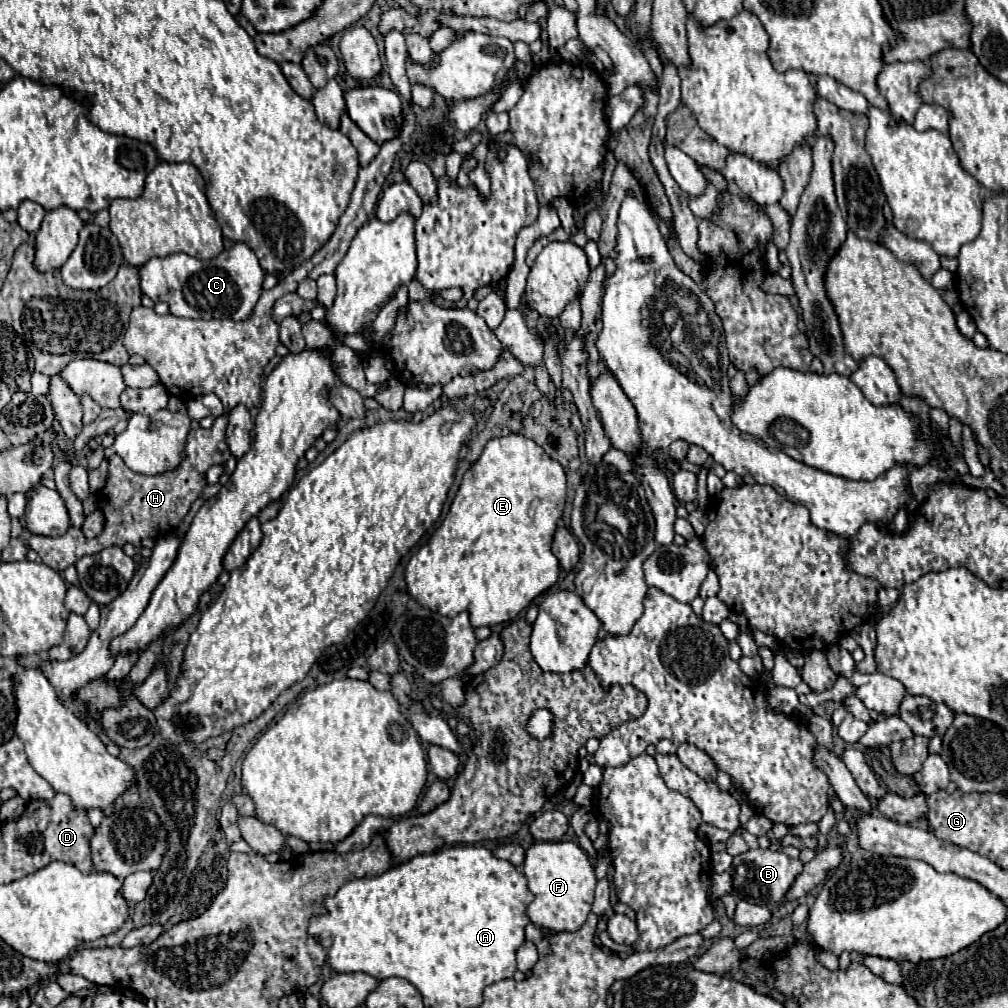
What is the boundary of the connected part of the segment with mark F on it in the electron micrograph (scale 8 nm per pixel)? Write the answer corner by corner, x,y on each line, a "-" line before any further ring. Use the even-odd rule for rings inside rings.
538,841
526,851
522,871
528,877
528,889
534,893
534,901
526,911
534,925
560,933
578,931
586,923
598,881
586,851
582,851
572,841

